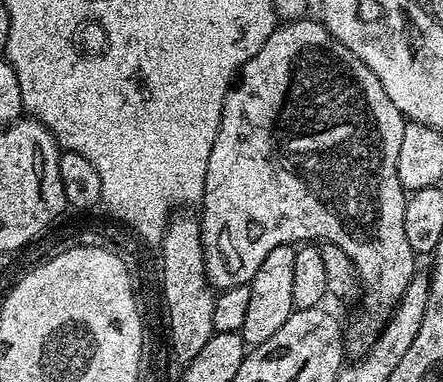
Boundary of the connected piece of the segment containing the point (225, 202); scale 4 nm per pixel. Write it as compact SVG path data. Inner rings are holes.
M304 16L294 20L284 21L282 24L276 25L275 31L269 36L269 40L265 40L265 44L261 44L261 52L257 52L257 56L253 56L243 65L243 69L237 75L237 81L228 90L225 100L223 101L223 111L221 112L221 124L217 128L217 136L213 140L213 152L209 152L209 164L205 172L205 188L203 189L203 200L201 203L201 225L203 228L203 255L205 256L205 272L207 273L207 281L211 283L216 291L228 290L229 288L237 288L250 284L253 276L257 272L257 268L261 268L261 260L265 260L265 256L269 256L269 252L273 252L273 248L278 246L289 246L292 244L311 244L318 240L320 243L332 242L337 244L337 248L341 248L341 252L345 252L345 256L349 256L349 260L353 262L355 273L358 274L361 283L362 293L367 293L367 310L363 310L355 318L355 323L345 330L345 350L348 355L362 355L371 345L375 343L375 339L381 333L381 323L384 321L385 315L394 310L398 306L401 296L405 292L405 288L409 288L409 280L415 277L417 273L417 256L413 252L413 248L409 248L409 239L405 236L405 204L408 195L405 193L401 180L397 176L397 152L401 152L401 136L405 119L400 110L393 104L393 100L389 100L389 96L385 96L385 88L381 88L381 80L377 80L377 76L373 76L373 72L366 66L360 58L353 56L353 52L349 52L349 48L345 48L345 44L338 42L331 33L327 31L327 27L322 21L311 19L311 16Z

